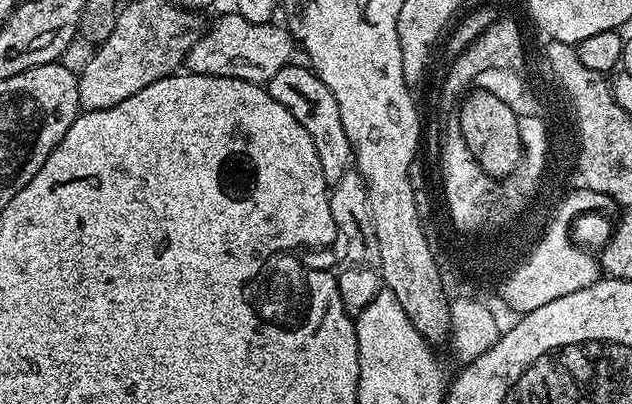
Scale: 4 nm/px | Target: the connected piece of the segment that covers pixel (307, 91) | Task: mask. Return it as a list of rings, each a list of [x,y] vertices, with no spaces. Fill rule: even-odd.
[[[307,65],[283,66],[273,78],[266,83],[266,89],[278,104],[282,104],[310,132],[310,140],[314,140],[314,148],[318,148],[318,160],[322,164],[322,176],[329,184],[342,180],[342,176],[350,173],[353,165],[352,145],[346,136],[346,128],[342,128],[342,116],[338,112],[338,100],[334,100],[334,92],[322,84],[315,70]]]

